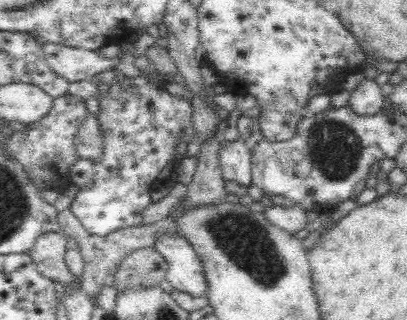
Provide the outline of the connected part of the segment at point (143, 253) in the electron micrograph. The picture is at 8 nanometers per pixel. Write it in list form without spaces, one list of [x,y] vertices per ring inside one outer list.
[[[145,246],[130,252],[114,274],[117,289],[127,286],[149,286],[166,280],[168,262],[154,246]]]

